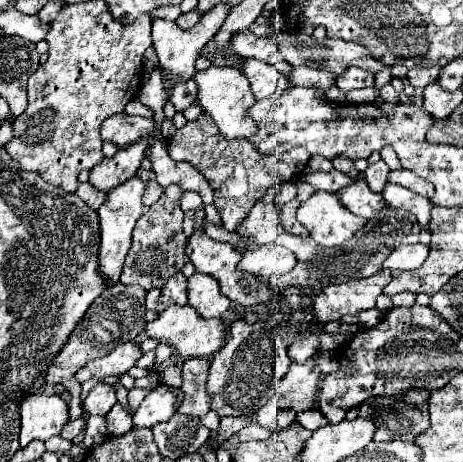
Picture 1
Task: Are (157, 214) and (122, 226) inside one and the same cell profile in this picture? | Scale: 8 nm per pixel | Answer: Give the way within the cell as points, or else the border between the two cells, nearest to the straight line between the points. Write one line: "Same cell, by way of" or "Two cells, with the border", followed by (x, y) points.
Two cells, with the border (120, 281), (125, 258), (132, 244), (132, 233), (137, 220), (143, 215), (144, 207)

